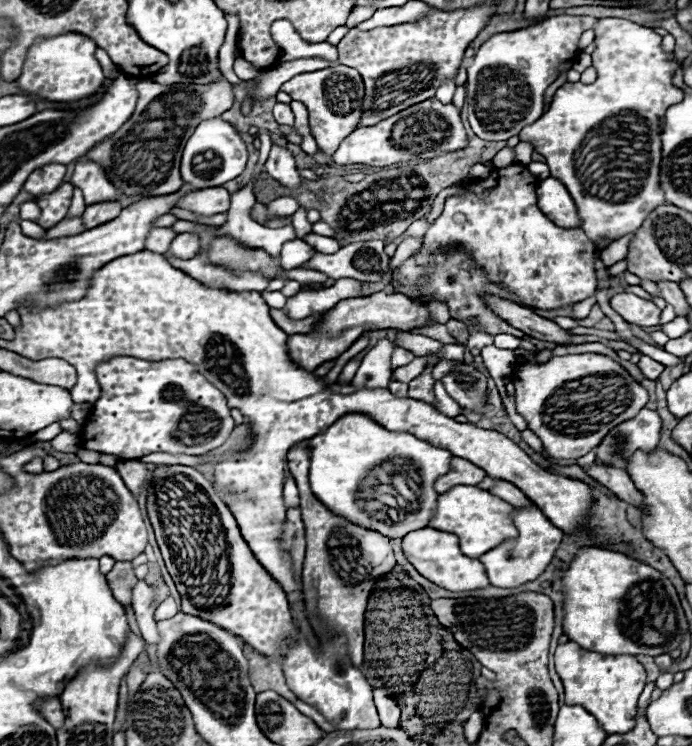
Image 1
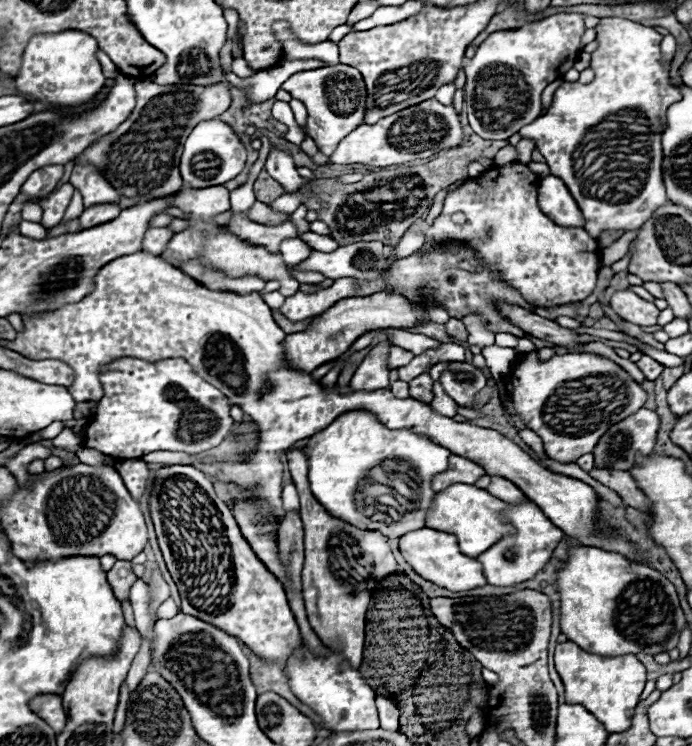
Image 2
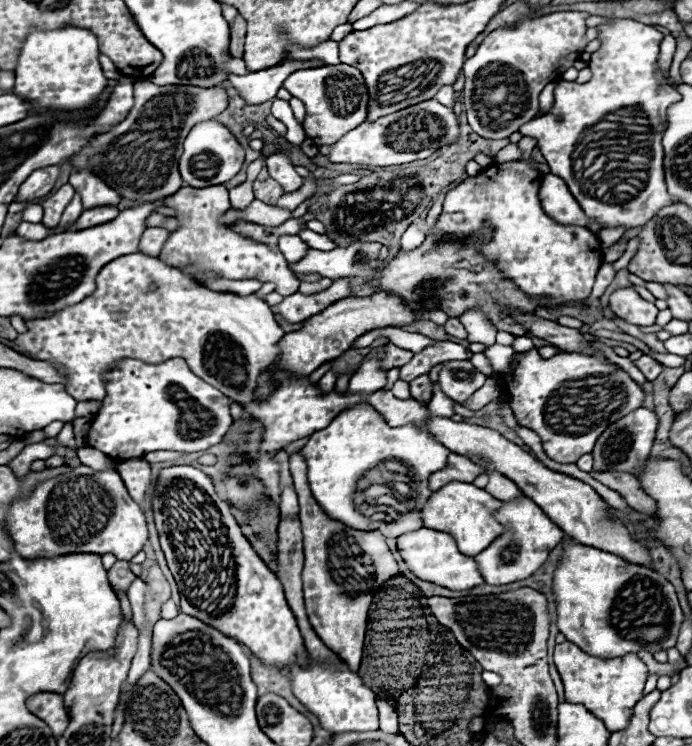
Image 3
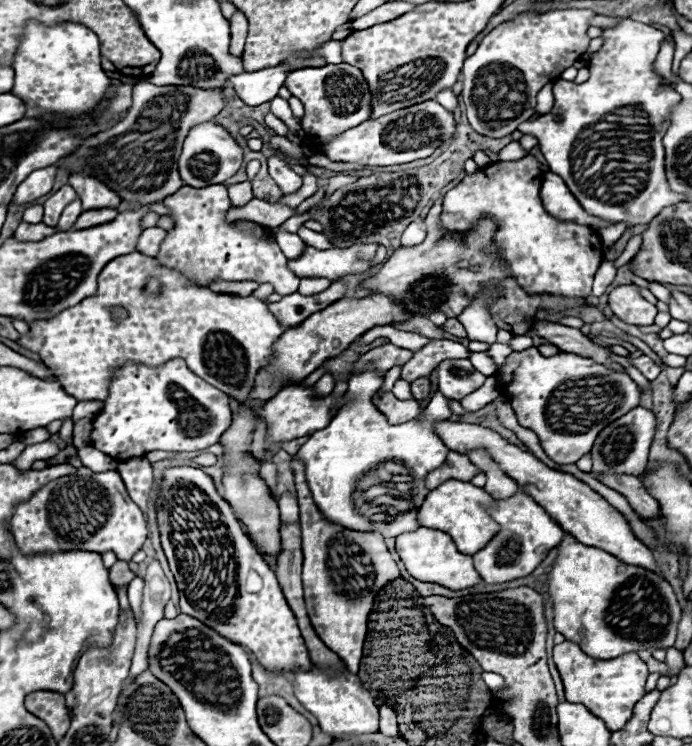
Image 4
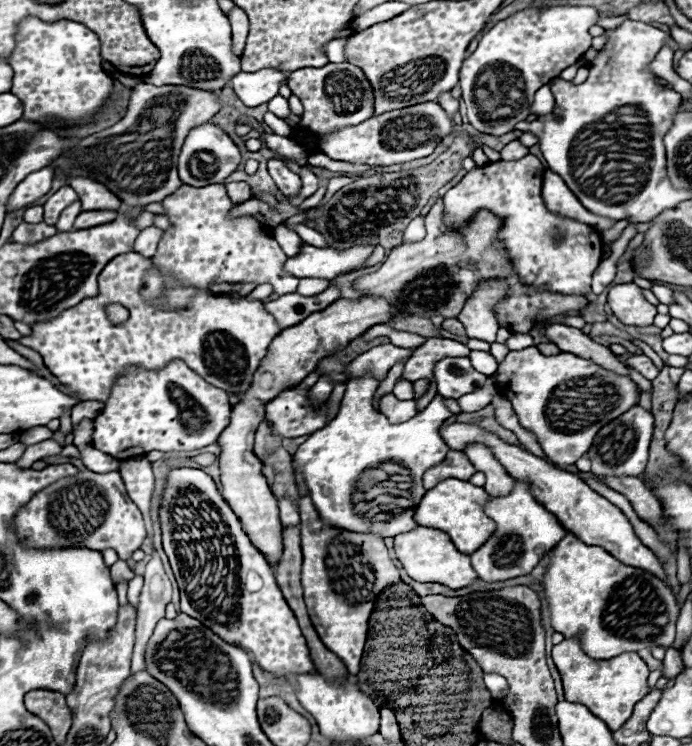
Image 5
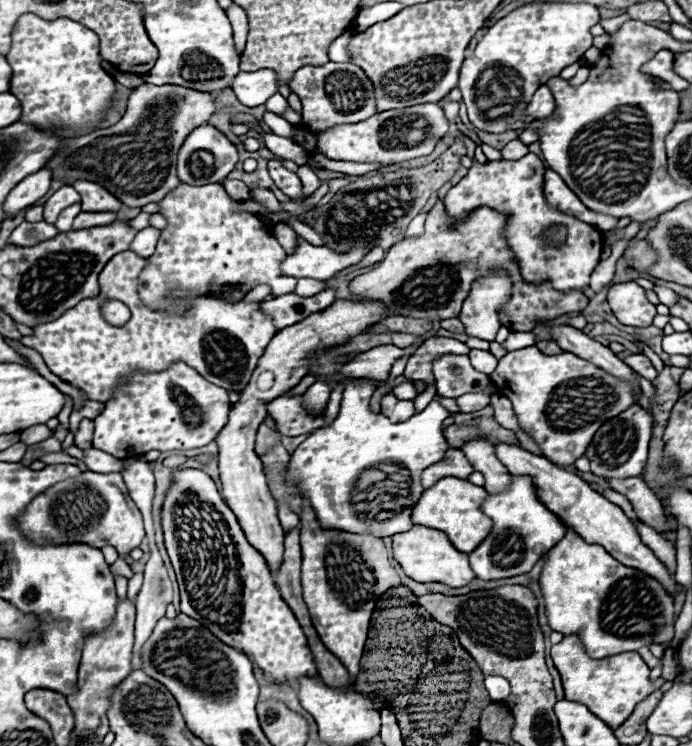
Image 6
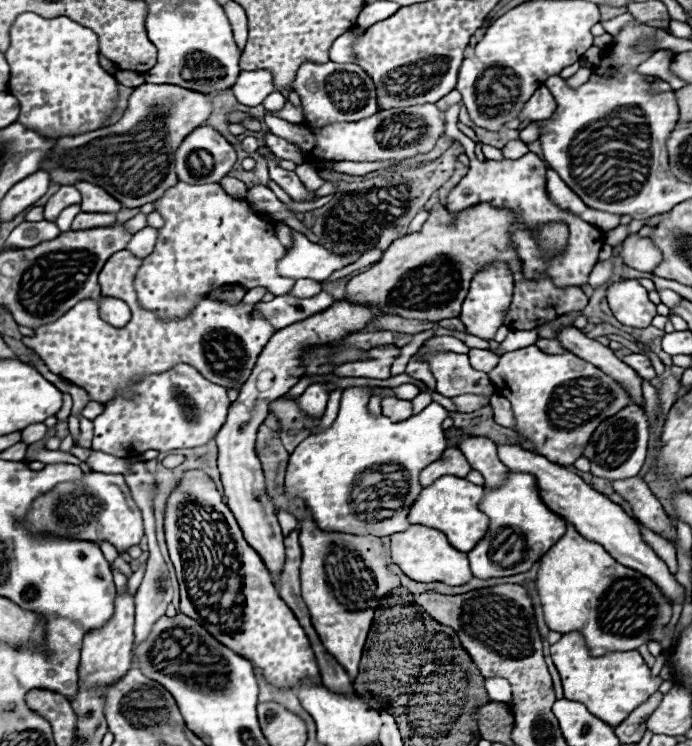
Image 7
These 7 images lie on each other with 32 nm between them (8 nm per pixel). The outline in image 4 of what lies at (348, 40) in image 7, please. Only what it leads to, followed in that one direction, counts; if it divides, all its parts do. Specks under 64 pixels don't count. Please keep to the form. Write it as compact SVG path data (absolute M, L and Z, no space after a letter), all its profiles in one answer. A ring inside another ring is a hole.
M330 40L318 48L318 54L328 60L328 64L342 62L342 40Z

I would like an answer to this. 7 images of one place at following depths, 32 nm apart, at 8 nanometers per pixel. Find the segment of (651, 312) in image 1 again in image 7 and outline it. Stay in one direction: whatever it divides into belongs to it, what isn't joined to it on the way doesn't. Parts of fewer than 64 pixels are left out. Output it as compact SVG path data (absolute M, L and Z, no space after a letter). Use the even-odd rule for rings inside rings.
M636 278L612 282L606 296L612 314L626 326L646 328L656 316L656 304L648 300L648 290Z

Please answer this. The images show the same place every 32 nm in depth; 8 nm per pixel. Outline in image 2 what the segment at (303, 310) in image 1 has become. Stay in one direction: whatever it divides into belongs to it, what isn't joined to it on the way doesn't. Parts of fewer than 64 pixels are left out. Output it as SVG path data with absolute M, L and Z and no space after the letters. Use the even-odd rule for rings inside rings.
M334 280L334 284L326 290L318 290L314 294L296 292L294 296L288 296L278 312L282 312L288 320L304 320L308 316L316 316L324 312L324 308L330 308L338 300L344 300L344 296L354 296L354 280Z

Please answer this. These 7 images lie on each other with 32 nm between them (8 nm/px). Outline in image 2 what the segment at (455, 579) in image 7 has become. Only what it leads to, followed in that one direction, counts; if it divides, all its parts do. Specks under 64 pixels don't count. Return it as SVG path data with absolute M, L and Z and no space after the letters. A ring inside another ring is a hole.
M420 528L420 530L408 532L406 536L400 536L400 552L418 576L422 576L424 580L430 580L442 588L448 588L452 592L472 590L472 588L486 584L480 562L476 562L476 558L468 558L468 556L460 554L456 536L452 536L452 534L432 530L432 528Z

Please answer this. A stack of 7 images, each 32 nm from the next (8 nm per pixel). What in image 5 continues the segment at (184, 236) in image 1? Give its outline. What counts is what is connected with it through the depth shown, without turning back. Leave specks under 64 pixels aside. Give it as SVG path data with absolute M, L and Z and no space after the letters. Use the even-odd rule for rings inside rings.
M182 184L176 192L162 200L164 214L170 220L170 228L164 230L156 254L150 258L152 268L144 274L140 294L144 300L160 300L166 290L166 276L180 280L186 288L208 290L212 284L222 282L254 282L272 284L278 296L296 292L298 278L284 272L284 260L288 258L280 244L268 236L268 228L252 216L230 218L230 210L236 206L226 194L224 184L208 184L194 188Z

